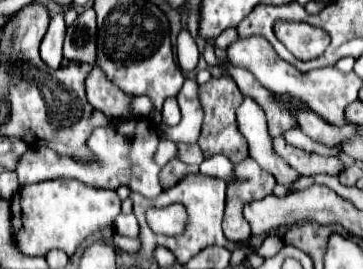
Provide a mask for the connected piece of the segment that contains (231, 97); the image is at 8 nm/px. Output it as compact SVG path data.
M225 76L211 78L207 84L199 86L199 100L201 100L203 112L205 112L203 128L201 128L201 136L199 136L199 146L201 146L203 154L207 158L215 156L215 154L223 154L233 164L239 164L241 160L245 160L249 156L247 142L243 140L243 136L239 134L237 124L235 124L235 110L243 102L243 94L239 92L237 84L231 78L225 78Z

